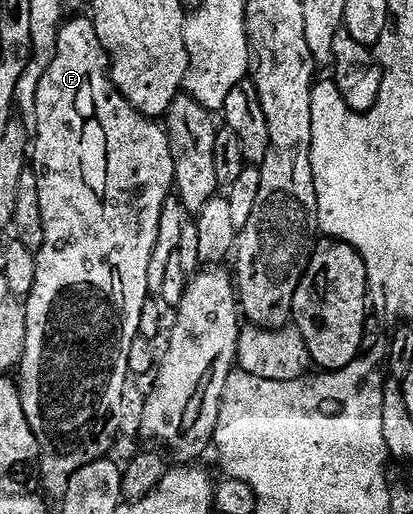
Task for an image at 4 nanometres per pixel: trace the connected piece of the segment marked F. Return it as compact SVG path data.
M73 17L70 23L68 20L58 31L55 57L51 65L47 65L43 81L39 81L39 93L35 93L35 113L32 122L37 123L37 136L35 133L31 139L31 169L39 181L39 209L43 209L43 245L35 253L35 285L23 303L27 337L19 364L19 386L25 420L28 421L37 441L38 456L35 467L41 470L41 487L47 494L60 497L64 495L71 477L79 469L83 469L83 465L106 458L110 454L109 446L117 435L117 414L120 413L121 402L125 399L125 382L130 382L131 379L131 345L139 338L143 305L151 299L147 285L147 265L150 264L151 253L154 252L160 214L175 187L175 161L171 157L171 145L164 126L150 116L140 115L113 86L110 72L107 70L107 56L95 33L93 20L89 17Z

